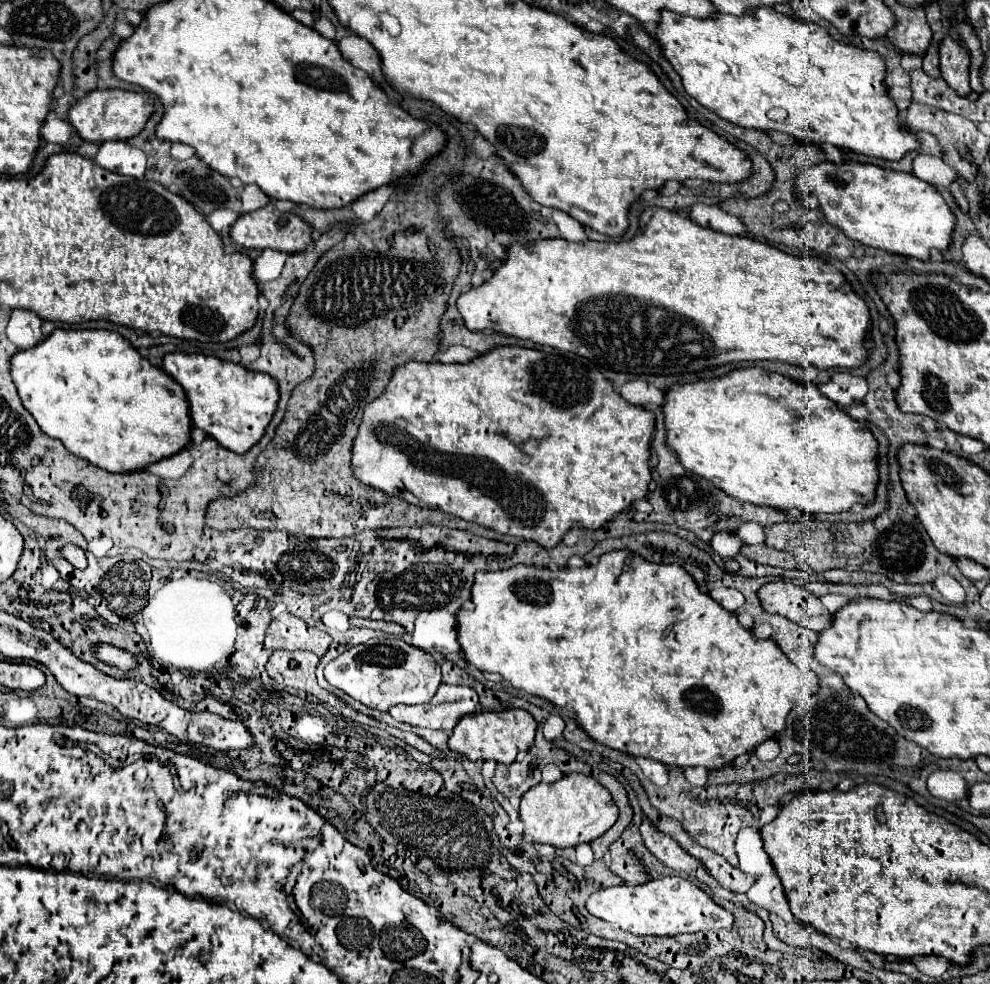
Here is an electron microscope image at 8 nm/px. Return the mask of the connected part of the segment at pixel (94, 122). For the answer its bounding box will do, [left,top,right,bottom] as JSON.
[68,89,154,141]

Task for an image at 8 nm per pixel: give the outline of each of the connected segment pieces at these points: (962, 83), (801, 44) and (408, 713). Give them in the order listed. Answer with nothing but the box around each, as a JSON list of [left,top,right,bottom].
[[940,37,972,97],[654,7,918,161],[388,685,478,733]]

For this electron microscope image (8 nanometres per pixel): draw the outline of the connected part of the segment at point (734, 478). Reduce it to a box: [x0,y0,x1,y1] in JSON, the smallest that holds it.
[662,367,878,514]

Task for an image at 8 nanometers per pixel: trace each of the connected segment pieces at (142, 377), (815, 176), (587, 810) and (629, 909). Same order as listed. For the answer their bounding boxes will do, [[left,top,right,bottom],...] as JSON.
[[10,329,192,473],[794,161,956,261],[520,773,618,847],[586,877,732,937]]

